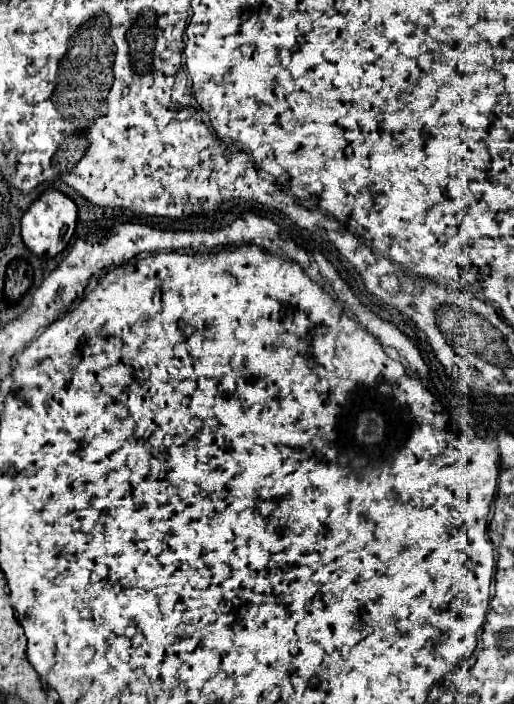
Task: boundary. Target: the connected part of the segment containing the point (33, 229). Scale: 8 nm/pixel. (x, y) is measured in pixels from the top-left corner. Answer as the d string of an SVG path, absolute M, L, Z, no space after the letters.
M48 188L32 202L28 212L24 214L24 218L22 218L22 240L36 256L52 258L68 246L68 240L72 238L74 228L76 228L76 216L78 216L78 208L76 208L74 200L68 198L66 194L62 194L60 190Z

